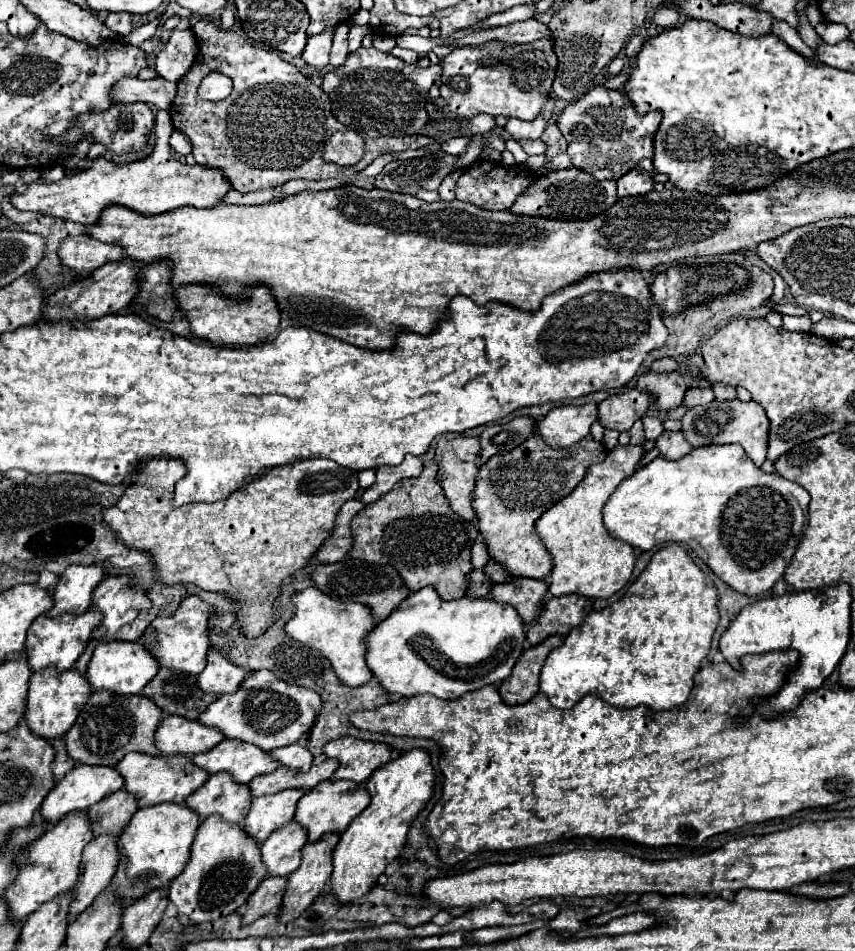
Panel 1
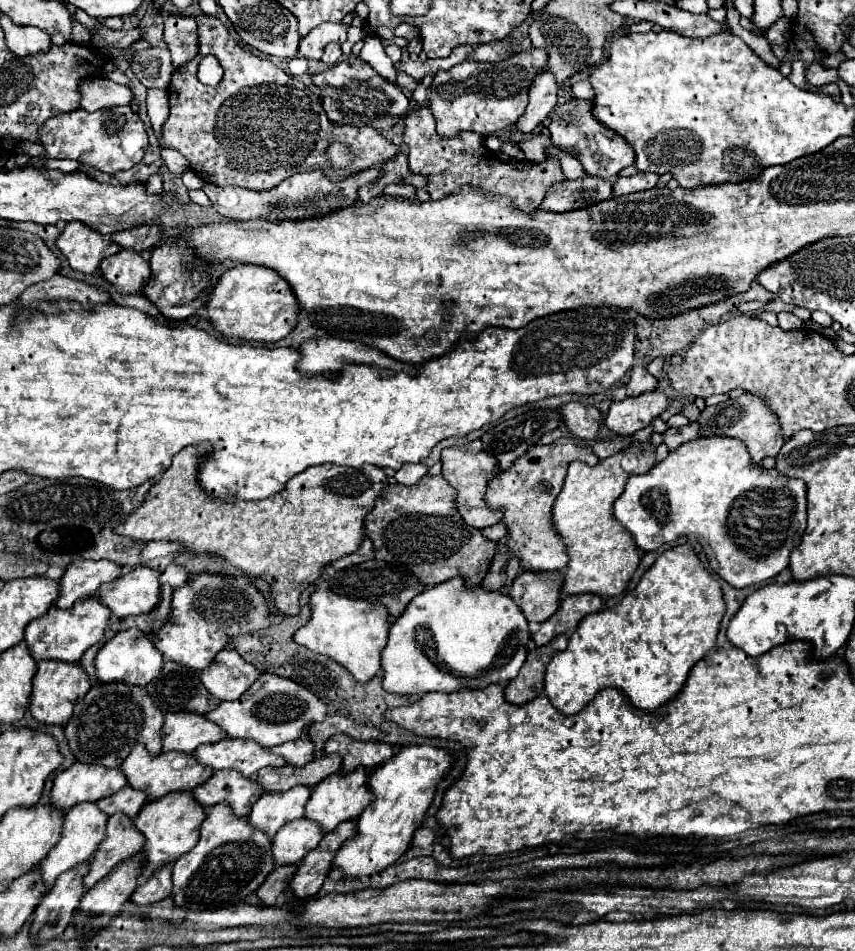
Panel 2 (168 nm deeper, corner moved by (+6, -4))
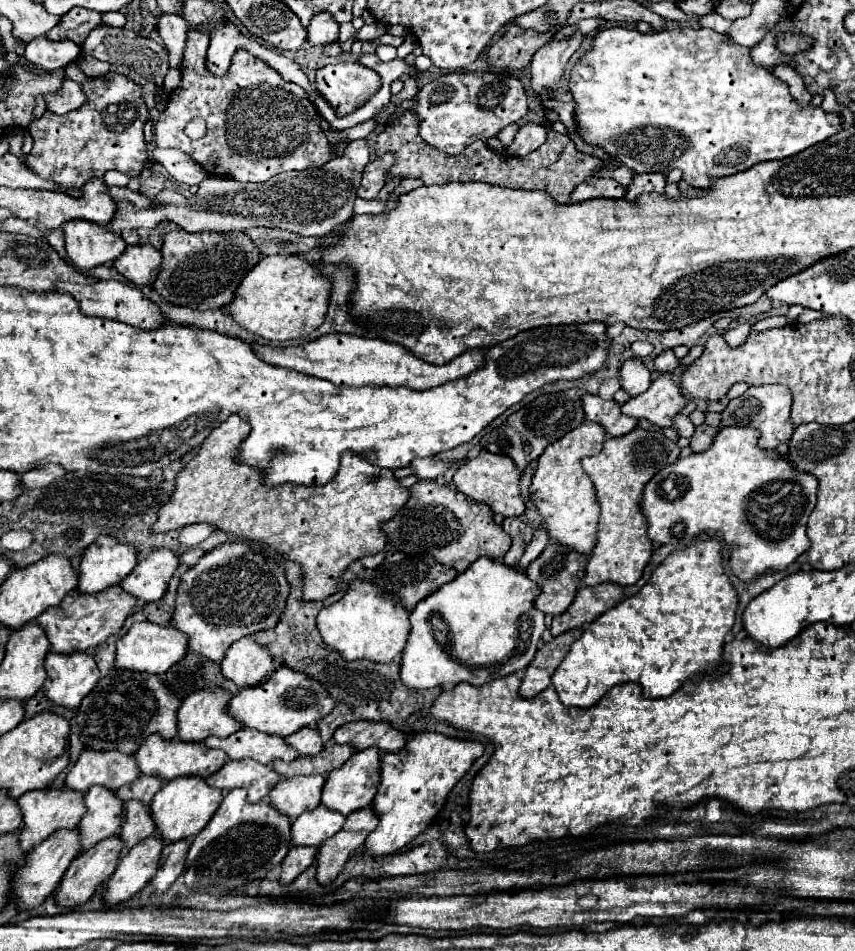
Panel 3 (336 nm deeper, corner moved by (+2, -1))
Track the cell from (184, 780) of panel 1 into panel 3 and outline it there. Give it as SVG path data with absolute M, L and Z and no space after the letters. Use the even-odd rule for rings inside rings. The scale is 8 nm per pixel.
M150 734L136 752L138 768L142 774L158 776L164 782L174 780L176 776L204 776L218 772L226 764L226 754L222 750L212 750L204 742L182 742L178 738L164 740L160 734Z

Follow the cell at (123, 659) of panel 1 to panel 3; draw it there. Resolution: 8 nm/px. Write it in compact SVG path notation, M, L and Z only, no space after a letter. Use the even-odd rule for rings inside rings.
M136 622L128 630L128 634L120 638L116 644L116 668L148 674L164 674L184 658L186 650L188 650L188 636L184 632L178 632L174 624L160 626L152 622Z

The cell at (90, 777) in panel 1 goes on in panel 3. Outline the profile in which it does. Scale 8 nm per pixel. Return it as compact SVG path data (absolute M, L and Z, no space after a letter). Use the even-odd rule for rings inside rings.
M84 750L66 776L66 788L88 792L90 786L98 784L118 790L120 786L134 782L138 776L140 772L132 754L122 754L118 750Z

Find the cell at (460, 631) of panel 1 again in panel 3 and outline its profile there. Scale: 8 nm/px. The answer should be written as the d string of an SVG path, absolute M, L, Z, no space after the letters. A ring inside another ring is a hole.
M490 556L478 558L466 572L426 596L412 610L412 632L402 652L402 682L416 690L448 682L482 686L508 672L524 670L546 628L544 612L534 606L538 594L540 586L518 568Z

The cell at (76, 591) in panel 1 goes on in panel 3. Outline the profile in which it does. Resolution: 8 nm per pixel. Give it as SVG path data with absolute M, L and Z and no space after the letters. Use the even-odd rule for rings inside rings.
M100 536L90 544L80 562L80 592L102 592L122 582L136 566L138 554L132 544L122 544L114 536Z

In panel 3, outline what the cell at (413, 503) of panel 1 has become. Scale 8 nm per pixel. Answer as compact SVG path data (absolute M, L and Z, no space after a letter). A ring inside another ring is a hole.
M420 480L410 488L410 500L406 506L382 526L390 536L390 548L418 554L430 552L440 564L452 566L464 572L474 560L490 554L500 560L510 550L510 536L492 520L492 510L476 500L466 498L462 492L436 480Z

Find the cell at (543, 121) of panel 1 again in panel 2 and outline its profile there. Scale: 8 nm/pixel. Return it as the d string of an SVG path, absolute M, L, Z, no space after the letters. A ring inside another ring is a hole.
M548 71L536 77L530 87L530 103L526 107L526 113L518 119L516 129L522 133L532 133L534 129L538 129L538 125L542 125L556 107L558 91L560 89Z

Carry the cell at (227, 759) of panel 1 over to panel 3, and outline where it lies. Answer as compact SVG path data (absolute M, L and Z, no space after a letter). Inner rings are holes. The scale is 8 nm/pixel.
M240 728L228 738L216 738L210 736L204 740L208 748L220 748L228 754L230 760L242 760L242 758L252 758L260 764L270 764L276 758L284 762L292 762L298 752L286 744L282 736L272 736L272 734L262 734L254 728Z

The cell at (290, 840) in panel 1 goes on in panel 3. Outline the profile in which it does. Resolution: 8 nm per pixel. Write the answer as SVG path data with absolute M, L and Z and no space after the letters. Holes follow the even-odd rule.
M318 806L310 812L300 814L292 824L294 846L322 846L328 838L342 830L346 818L340 812L332 812Z

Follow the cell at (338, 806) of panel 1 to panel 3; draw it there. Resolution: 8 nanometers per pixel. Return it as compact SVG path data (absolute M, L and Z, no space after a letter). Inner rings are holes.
M370 746L366 750L354 752L354 756L350 756L350 760L346 764L342 764L342 768L330 772L330 776L326 778L326 784L324 784L322 804L330 810L336 810L336 812L348 816L350 812L372 804L378 784L380 784L380 750L376 746Z

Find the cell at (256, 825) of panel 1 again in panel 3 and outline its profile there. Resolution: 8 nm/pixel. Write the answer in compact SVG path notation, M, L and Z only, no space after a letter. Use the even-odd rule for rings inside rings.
M324 776L284 778L282 782L278 782L270 790L268 802L276 810L280 810L282 814L286 814L286 816L290 816L294 820L302 812L314 810L320 804L324 782L326 782Z

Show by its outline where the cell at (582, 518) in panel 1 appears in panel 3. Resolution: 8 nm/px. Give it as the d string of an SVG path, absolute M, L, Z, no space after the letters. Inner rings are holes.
M632 430L626 436L608 438L600 454L584 458L584 472L592 478L596 486L596 496L600 502L600 524L598 542L590 554L584 584L596 586L602 582L616 582L622 586L636 584L642 578L646 564L652 558L654 544L648 538L648 522L640 508L642 490L650 478L664 466L678 460L680 448L674 440L668 440L662 430Z

